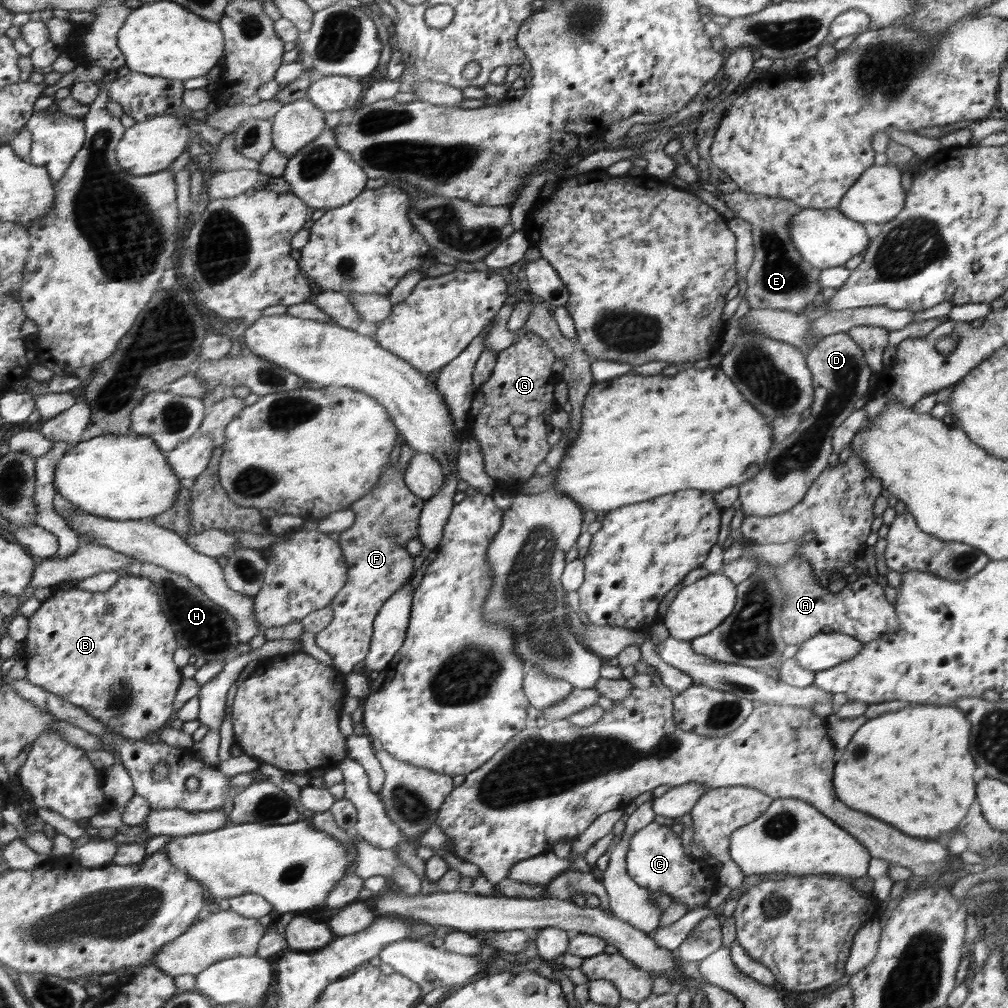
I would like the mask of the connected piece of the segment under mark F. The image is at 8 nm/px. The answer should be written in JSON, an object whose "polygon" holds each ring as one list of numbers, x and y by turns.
{"polygon":[[407,444,401,449,400,459,379,478,375,490,350,506,355,514,354,524,341,532,337,540,343,545,347,557,348,582,329,605,333,619,316,634,316,646,328,652,334,666,345,673,351,673,358,662,367,658,374,637,374,616,406,585,408,576,413,576,413,556,406,552,404,542,419,532,416,528,420,528,418,516,422,516,424,500,411,492,405,480,407,466,417,452]]}

